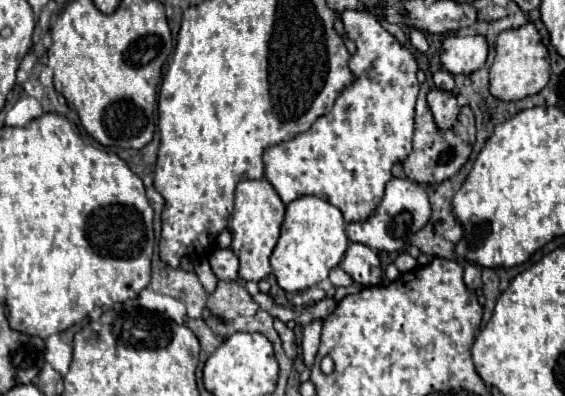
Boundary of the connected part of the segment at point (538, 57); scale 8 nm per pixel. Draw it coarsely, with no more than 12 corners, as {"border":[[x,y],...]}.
{"border":[[529,22],[497,36],[491,94],[515,102],[549,82]]}

